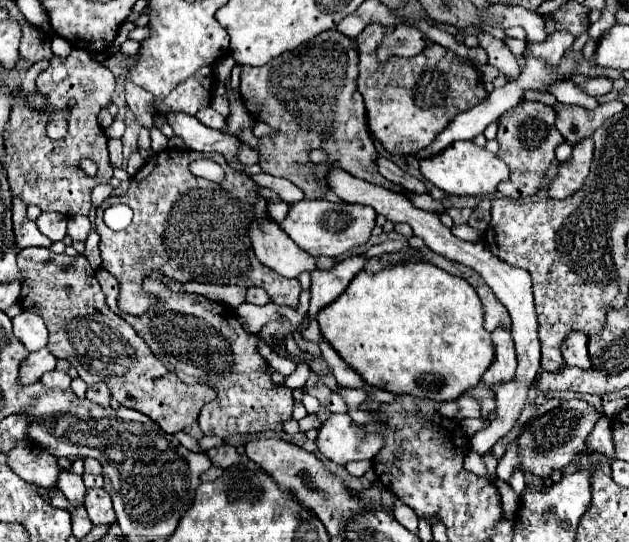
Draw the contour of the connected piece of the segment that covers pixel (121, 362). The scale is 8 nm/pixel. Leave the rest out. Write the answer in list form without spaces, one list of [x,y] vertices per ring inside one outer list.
[[[26,247],[18,253],[18,267],[22,271],[22,293],[18,303],[22,309],[32,311],[40,315],[50,331],[50,341],[48,341],[48,351],[56,355],[58,359],[70,361],[72,367],[76,367],[80,379],[84,379],[88,385],[94,383],[106,383],[110,387],[112,397],[122,405],[136,409],[144,415],[148,415],[152,421],[160,425],[162,431],[166,433],[178,433],[184,427],[192,425],[198,419],[200,409],[204,403],[210,403],[216,399],[214,387],[206,383],[196,383],[188,385],[182,383],[172,371],[168,371],[146,347],[144,339],[138,337],[138,333],[120,317],[114,315],[106,303],[104,303],[104,293],[100,289],[100,283],[96,279],[96,271],[90,267],[86,257],[82,255],[56,255],[46,247]]]

